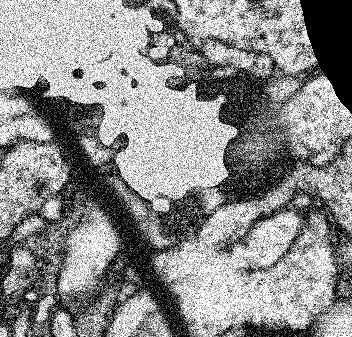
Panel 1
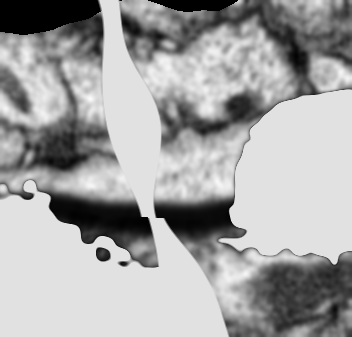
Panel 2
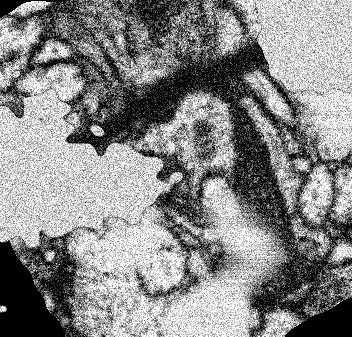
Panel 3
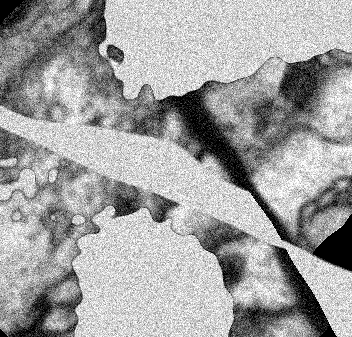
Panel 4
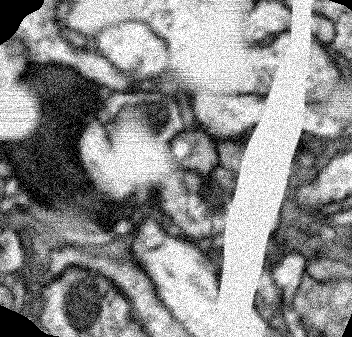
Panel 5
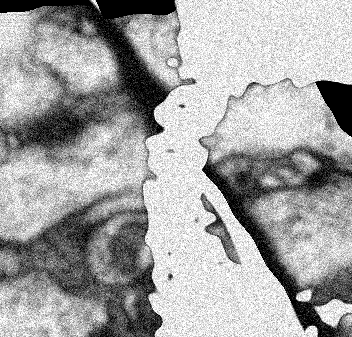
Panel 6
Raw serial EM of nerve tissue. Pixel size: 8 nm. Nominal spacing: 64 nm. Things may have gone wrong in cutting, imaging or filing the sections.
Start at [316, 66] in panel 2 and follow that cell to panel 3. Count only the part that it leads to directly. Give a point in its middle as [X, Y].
[50, 49]

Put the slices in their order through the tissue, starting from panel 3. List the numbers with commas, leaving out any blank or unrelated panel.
3, 5, 1, 4, 6, 2

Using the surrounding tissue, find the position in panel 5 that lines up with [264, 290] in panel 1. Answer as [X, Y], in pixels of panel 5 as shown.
[167, 8]

